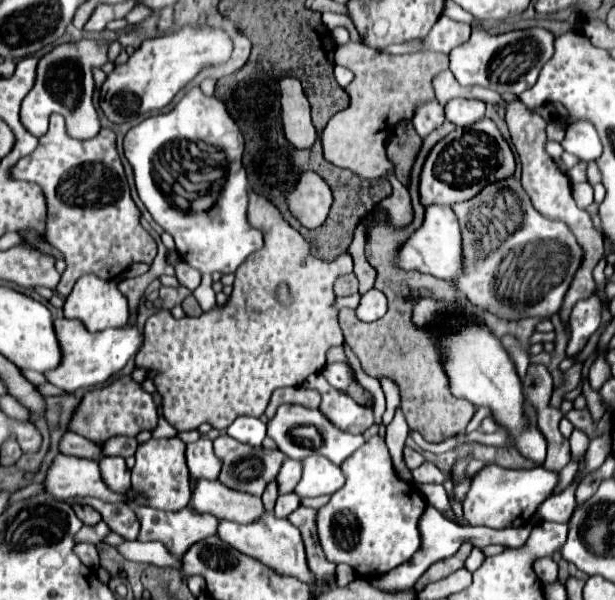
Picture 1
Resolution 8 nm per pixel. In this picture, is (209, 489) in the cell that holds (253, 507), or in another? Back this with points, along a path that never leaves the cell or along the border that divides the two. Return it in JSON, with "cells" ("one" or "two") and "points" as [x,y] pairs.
{"cells":"one","points":[[230,506]]}

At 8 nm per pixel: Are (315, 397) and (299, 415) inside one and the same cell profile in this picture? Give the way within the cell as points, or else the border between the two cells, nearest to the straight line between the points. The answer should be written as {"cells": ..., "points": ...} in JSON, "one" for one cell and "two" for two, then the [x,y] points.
{"cells":"two","points":[[269,419],[271,419],[276,414],[276,411],[278,411],[278,409],[284,403],[306,406],[307,408],[312,409],[319,409]]}

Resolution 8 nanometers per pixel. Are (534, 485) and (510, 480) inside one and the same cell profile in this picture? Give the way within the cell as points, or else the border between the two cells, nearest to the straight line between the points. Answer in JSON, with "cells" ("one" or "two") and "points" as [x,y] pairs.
{"cells":"one","points":[[519,489]]}

